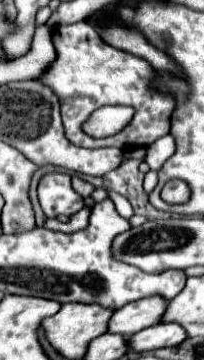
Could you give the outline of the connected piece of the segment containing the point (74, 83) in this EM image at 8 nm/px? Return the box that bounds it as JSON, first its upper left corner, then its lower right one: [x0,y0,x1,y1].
[40,20,174,150]

